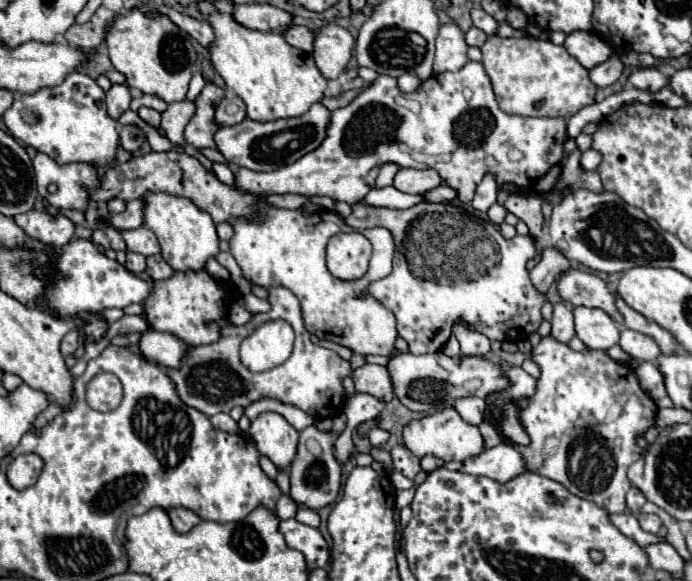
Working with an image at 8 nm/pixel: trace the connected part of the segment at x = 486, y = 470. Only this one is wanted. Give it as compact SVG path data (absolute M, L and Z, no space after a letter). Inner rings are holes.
M497 445L489 451L483 451L471 459L465 459L459 471L469 475L485 475L499 483L513 479L519 473L525 473L525 465L521 455L509 445Z

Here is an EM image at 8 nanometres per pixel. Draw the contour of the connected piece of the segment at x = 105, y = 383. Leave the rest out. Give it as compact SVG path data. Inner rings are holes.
M97 375L87 387L87 403L97 411L113 411L119 405L121 383L115 375Z

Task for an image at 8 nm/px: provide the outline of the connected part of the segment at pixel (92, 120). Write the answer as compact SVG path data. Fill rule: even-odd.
M79 71L67 75L65 83L59 87L41 89L35 95L15 95L3 121L15 139L47 153L57 163L83 161L107 165L115 159L119 145L117 123L107 115L105 91L89 75Z

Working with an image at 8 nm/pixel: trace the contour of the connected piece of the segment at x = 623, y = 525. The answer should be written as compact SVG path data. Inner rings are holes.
M619 513L619 515L611 515L611 521L613 525L627 537L631 537L637 545L641 547L647 547L649 543L659 543L663 539L659 539L657 535L651 535L651 533L645 533L641 527L639 527L639 521L635 515L625 515L625 513Z

